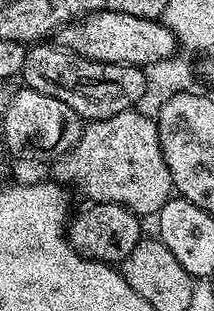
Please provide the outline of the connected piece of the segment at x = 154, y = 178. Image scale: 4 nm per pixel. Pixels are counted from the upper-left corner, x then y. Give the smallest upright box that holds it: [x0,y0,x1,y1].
[81,109,174,216]

